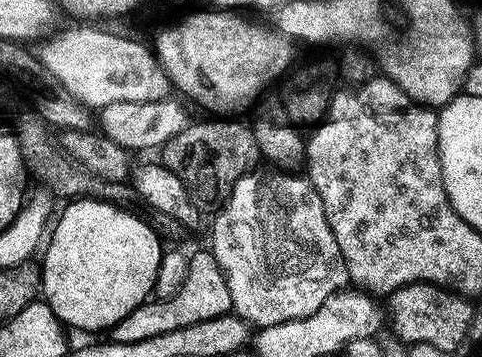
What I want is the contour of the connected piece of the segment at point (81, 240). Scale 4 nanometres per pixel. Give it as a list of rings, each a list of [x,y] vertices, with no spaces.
[[[85,199],[71,200],[66,210],[61,213],[57,218],[56,224],[53,226],[52,232],[48,237],[48,244],[46,249],[46,262],[41,262],[40,268],[42,271],[42,293],[44,294],[44,301],[50,305],[52,311],[55,312],[59,320],[66,327],[71,329],[83,329],[86,333],[98,333],[101,329],[106,331],[113,330],[114,326],[119,325],[125,317],[127,317],[132,311],[136,311],[142,305],[147,304],[151,300],[152,294],[155,292],[158,284],[158,272],[161,269],[160,260],[163,257],[163,250],[149,249],[148,246],[156,240],[153,224],[147,223],[142,229],[142,221],[134,213],[129,213],[126,209],[121,209],[118,205],[109,205],[106,201],[84,201]]]

